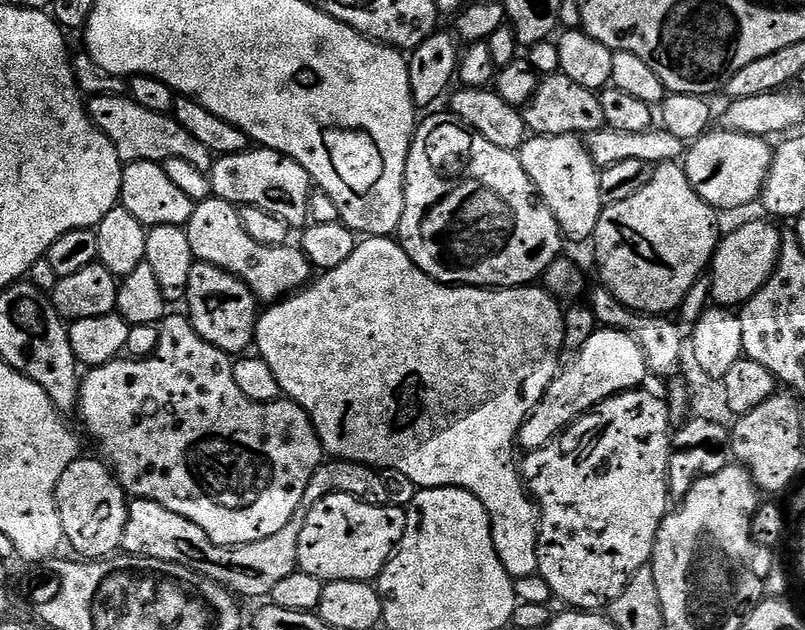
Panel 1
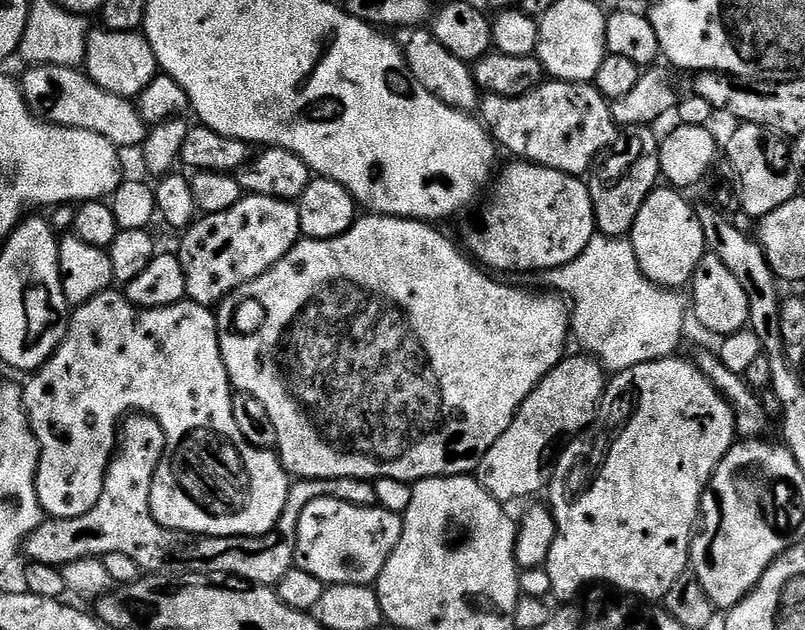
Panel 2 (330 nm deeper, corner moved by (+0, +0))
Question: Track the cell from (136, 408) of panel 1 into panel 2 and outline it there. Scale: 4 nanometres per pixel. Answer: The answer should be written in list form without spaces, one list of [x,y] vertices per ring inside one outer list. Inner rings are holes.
[[[109,290],[90,298],[90,302],[79,305],[71,313],[67,323],[68,332],[58,350],[41,368],[36,369],[27,377],[28,385],[22,388],[24,412],[28,415],[28,425],[32,427],[34,438],[40,447],[40,461],[36,471],[36,493],[40,509],[45,517],[54,520],[69,520],[86,514],[98,502],[98,494],[102,494],[104,475],[108,463],[112,461],[114,449],[118,444],[118,429],[125,416],[143,414],[153,416],[162,426],[166,434],[166,450],[162,454],[160,464],[148,490],[148,504],[152,508],[152,517],[163,528],[172,528],[175,532],[186,532],[193,536],[264,536],[278,522],[282,514],[282,506],[286,506],[286,498],[290,487],[289,473],[284,471],[279,455],[275,451],[255,448],[242,438],[237,424],[234,422],[234,406],[232,398],[234,389],[228,379],[228,371],[222,362],[220,343],[216,333],[216,317],[211,307],[196,304],[193,300],[179,300],[174,306],[165,308],[139,308],[129,302],[127,296],[120,290]]]

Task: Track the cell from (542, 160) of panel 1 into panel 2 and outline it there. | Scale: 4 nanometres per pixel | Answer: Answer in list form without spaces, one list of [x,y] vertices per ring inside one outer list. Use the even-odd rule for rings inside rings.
[[[549,79],[530,94],[522,94],[518,98],[485,95],[478,105],[478,116],[493,141],[503,151],[505,148],[506,151],[513,152],[517,161],[562,170],[571,176],[583,177],[594,158],[607,150],[618,135],[618,125],[612,117],[612,105],[592,82],[575,84]]]

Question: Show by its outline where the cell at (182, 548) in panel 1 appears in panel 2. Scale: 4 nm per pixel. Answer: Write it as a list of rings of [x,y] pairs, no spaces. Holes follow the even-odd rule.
[[[129,414],[124,417],[118,429],[118,436],[118,447],[115,449],[112,461],[108,463],[102,494],[98,494],[98,502],[89,512],[78,518],[69,520],[48,518],[38,525],[22,545],[23,555],[28,555],[27,559],[31,563],[45,568],[63,569],[64,565],[73,564],[79,560],[125,556],[126,559],[133,560],[138,567],[145,568],[143,571],[148,574],[199,574],[205,578],[237,576],[240,579],[237,581],[247,582],[252,586],[275,586],[282,578],[282,574],[286,574],[294,567],[298,518],[302,518],[302,510],[306,510],[306,506],[310,502],[323,496],[338,494],[339,499],[350,502],[354,506],[377,507],[376,495],[369,481],[351,480],[350,478],[341,480],[297,479],[289,487],[286,506],[282,506],[282,514],[278,518],[278,522],[264,536],[193,536],[186,532],[175,532],[172,528],[163,528],[152,517],[152,508],[148,504],[148,490],[152,486],[156,468],[166,450],[166,434],[162,430],[162,426],[158,426],[158,422],[153,416]]]

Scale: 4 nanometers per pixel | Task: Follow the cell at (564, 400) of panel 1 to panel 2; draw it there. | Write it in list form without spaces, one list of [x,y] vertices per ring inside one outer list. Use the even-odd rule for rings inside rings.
[[[587,354],[569,355],[560,361],[533,392],[510,422],[506,434],[486,450],[474,473],[477,482],[500,501],[511,505],[511,500],[524,500],[535,492],[542,493],[549,487],[550,472],[544,469],[544,459],[555,446],[556,440],[571,438],[589,427],[596,417],[596,410],[603,398],[606,372],[593,357]]]

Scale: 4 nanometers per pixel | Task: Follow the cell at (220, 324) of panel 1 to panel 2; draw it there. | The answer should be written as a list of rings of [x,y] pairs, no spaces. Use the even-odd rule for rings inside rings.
[[[244,194],[240,201],[229,209],[201,215],[183,236],[184,241],[180,244],[178,255],[182,270],[186,274],[187,299],[196,304],[216,306],[243,284],[249,284],[254,278],[266,274],[266,270],[273,268],[294,245],[300,243],[300,210],[290,200]]]

